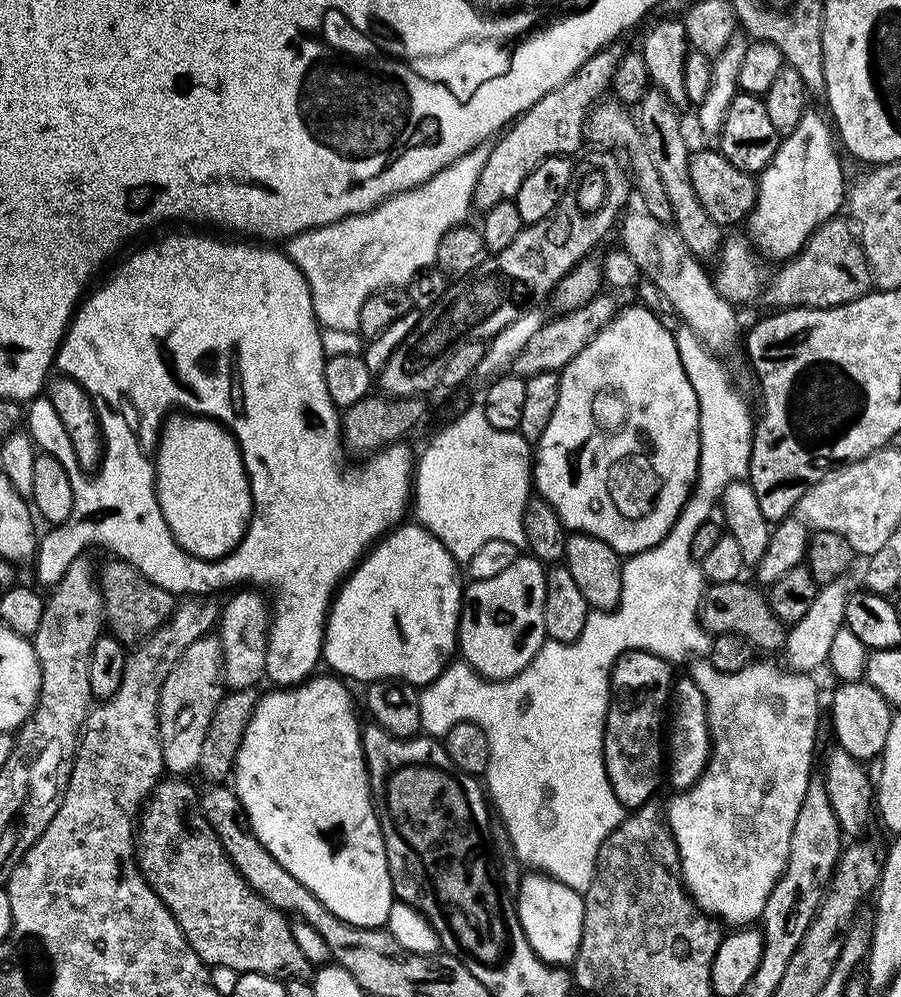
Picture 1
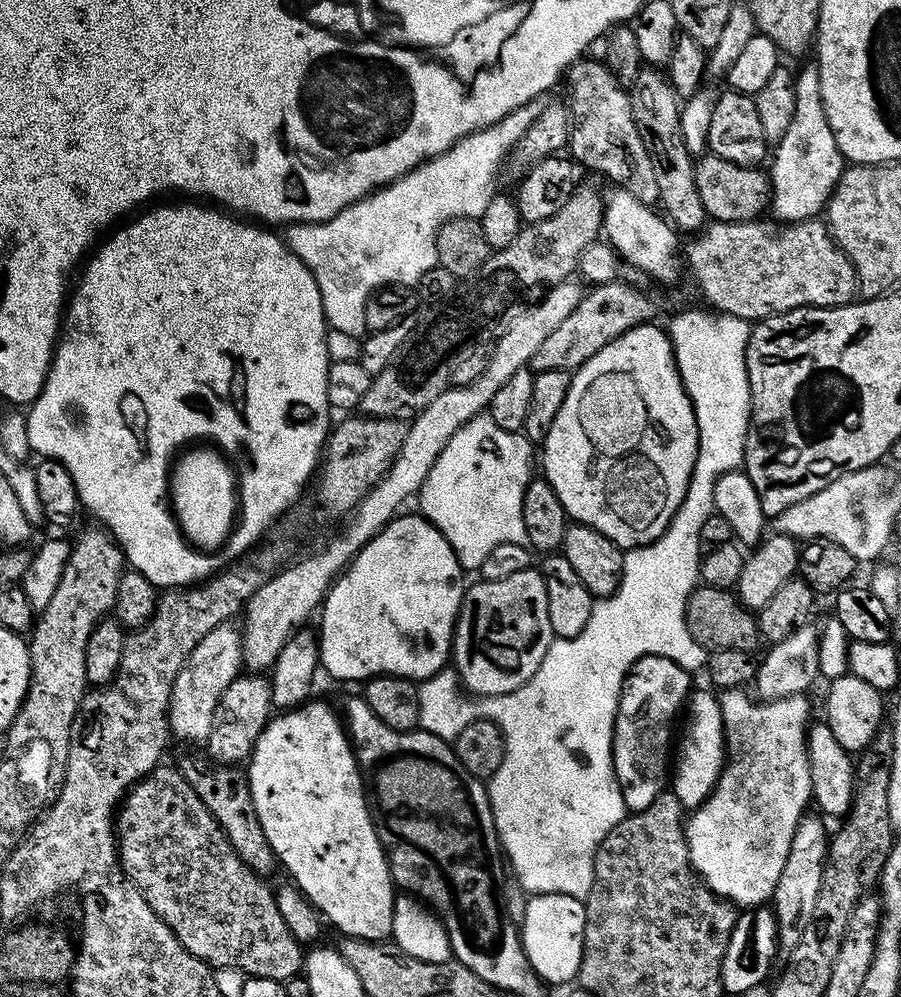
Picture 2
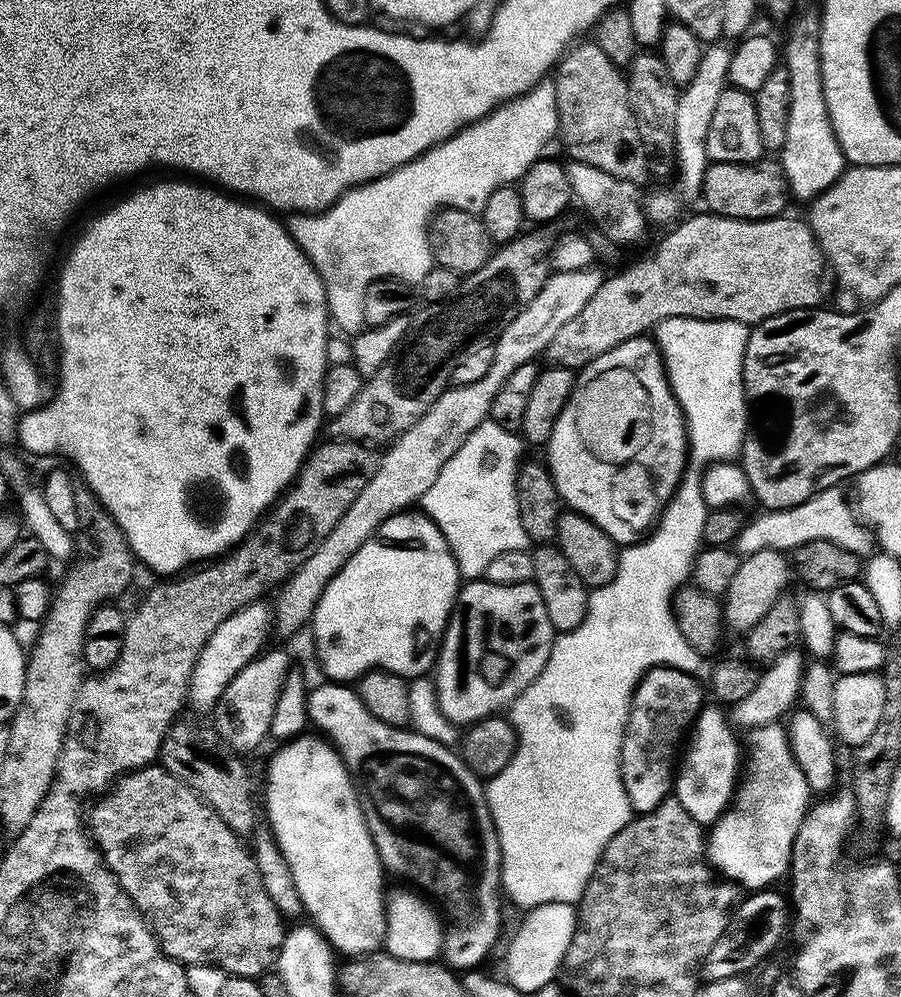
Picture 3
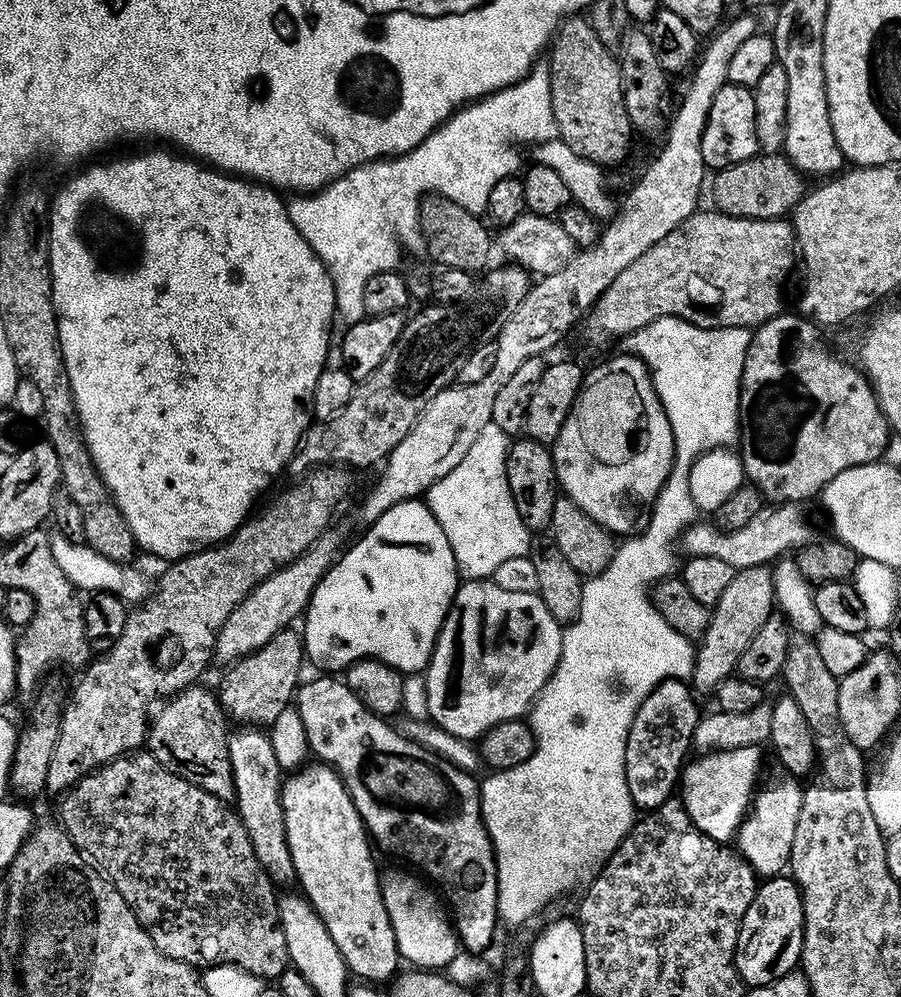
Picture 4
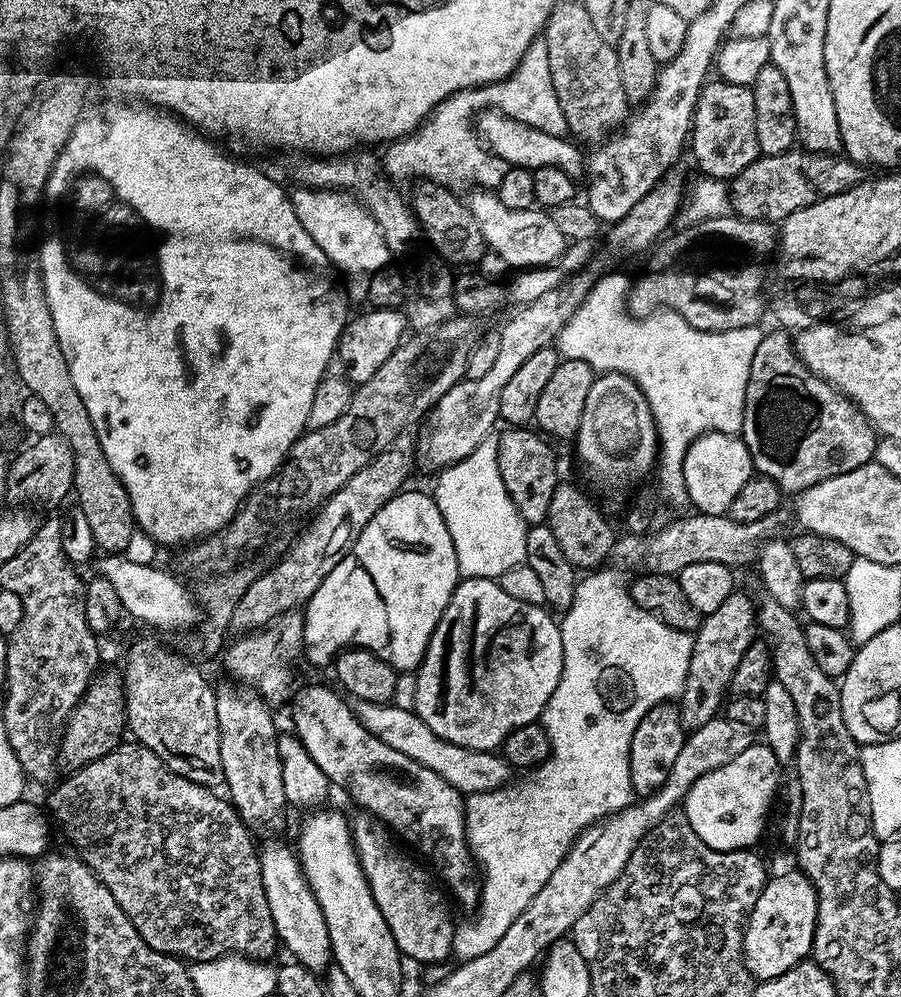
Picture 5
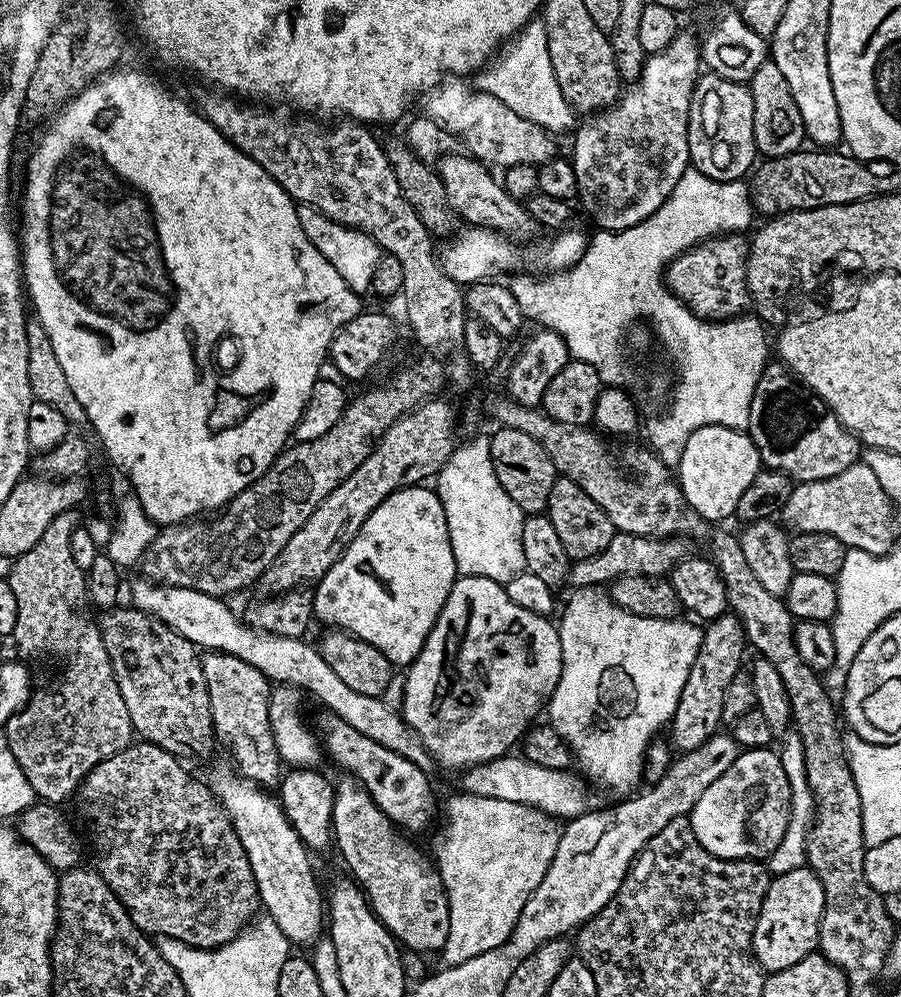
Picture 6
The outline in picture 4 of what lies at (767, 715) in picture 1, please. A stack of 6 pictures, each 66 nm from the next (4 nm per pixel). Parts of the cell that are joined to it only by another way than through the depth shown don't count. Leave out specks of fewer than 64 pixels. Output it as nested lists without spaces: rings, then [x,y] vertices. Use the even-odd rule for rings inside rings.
[[[783,770],[777,773],[768,781],[765,779],[762,787],[753,795],[748,814],[734,837],[739,855],[764,878],[783,873],[789,867],[794,846],[794,826],[798,826],[798,810],[804,801],[801,781]]]

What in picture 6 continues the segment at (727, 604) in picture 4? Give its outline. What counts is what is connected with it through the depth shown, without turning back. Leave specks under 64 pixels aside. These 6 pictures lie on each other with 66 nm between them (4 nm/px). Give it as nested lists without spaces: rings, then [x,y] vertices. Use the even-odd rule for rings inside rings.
[[[735,614],[719,616],[703,629],[694,666],[690,666],[686,686],[682,686],[678,706],[670,721],[670,744],[673,749],[697,748],[702,746],[702,742],[717,735],[719,728],[716,727],[721,727],[722,724],[722,701],[730,682],[734,682],[734,678],[742,670],[743,664],[740,663],[744,660],[744,648],[746,649],[744,626]]]

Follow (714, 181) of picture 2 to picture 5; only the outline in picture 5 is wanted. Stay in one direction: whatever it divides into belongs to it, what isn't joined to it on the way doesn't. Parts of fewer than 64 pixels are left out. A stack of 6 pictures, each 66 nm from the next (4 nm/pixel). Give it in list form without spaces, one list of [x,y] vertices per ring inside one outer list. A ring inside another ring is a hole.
[[[793,150],[781,156],[757,156],[746,170],[732,177],[728,184],[730,208],[743,220],[767,220],[769,224],[779,225],[794,210],[802,210],[822,198],[842,194],[865,179],[866,172],[855,160],[844,154],[809,152]]]

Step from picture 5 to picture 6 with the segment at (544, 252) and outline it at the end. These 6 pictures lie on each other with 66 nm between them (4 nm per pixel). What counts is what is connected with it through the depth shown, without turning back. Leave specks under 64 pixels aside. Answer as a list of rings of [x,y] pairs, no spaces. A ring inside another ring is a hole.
[[[448,154],[439,161],[438,171],[446,186],[446,198],[450,198],[450,206],[457,217],[465,225],[490,228],[509,238],[528,236],[534,229],[530,213],[521,201],[510,198],[506,194],[503,183],[491,176],[489,165],[480,163],[471,155],[452,156]]]

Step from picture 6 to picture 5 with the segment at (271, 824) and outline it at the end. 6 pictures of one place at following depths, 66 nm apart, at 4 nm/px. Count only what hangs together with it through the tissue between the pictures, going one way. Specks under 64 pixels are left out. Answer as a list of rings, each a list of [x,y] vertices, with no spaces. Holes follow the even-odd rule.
[[[268,844],[259,849],[260,865],[262,866],[262,886],[266,890],[266,900],[270,902],[270,918],[274,918],[274,930],[276,939],[281,945],[288,947],[289,957],[294,958],[295,963],[309,968],[311,972],[323,973],[333,963],[332,943],[326,926],[326,918],[314,898],[314,894],[308,885],[308,879],[304,877],[304,871],[300,868],[300,858],[295,851],[292,852],[284,844]]]

